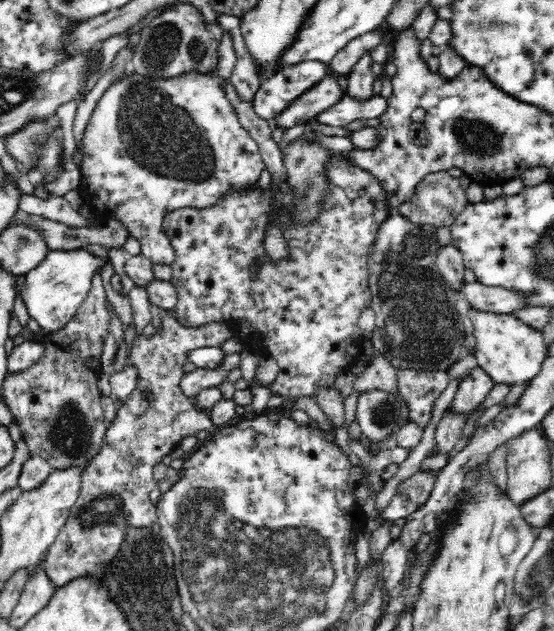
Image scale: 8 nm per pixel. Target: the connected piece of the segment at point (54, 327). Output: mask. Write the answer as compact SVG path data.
M86 248L76 250L52 250L46 258L32 270L28 270L24 286L22 286L22 298L28 309L29 316L34 318L45 335L56 334L68 326L68 322L75 318L80 305L88 296L91 287L91 279L94 270L108 263L102 257L98 257Z

